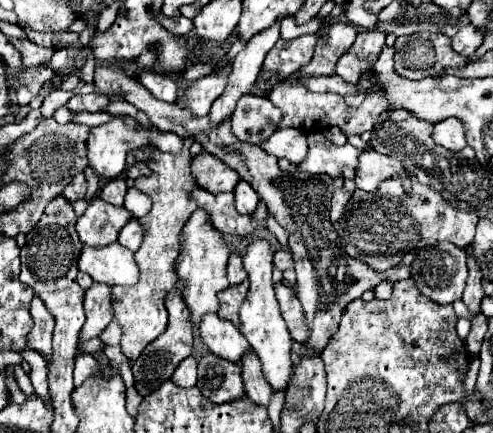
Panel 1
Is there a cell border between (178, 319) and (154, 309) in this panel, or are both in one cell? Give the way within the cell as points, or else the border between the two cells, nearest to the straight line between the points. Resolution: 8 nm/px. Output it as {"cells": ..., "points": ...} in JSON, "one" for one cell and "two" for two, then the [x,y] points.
{"cells":"two","points":[[135,360],[141,355],[147,344],[158,338],[167,328],[168,312],[165,300],[169,292],[172,292],[173,288],[176,287]]}

